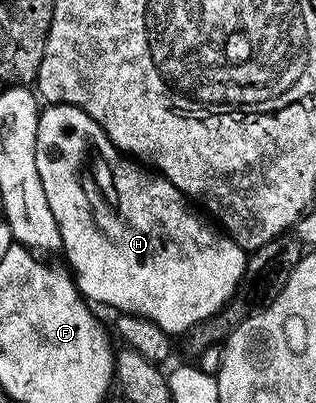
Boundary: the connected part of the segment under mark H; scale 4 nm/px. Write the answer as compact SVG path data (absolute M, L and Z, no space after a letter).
M47 105L40 112L37 171L59 228L62 252L67 252L66 264L88 302L120 309L120 314L157 323L166 333L183 335L223 309L239 280L244 280L248 258L244 249L214 224L206 225L173 183L120 153L85 111L72 105Z

